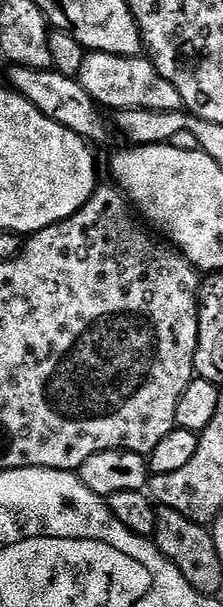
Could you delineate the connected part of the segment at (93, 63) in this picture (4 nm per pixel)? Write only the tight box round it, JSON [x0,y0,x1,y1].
[79,52,184,113]

